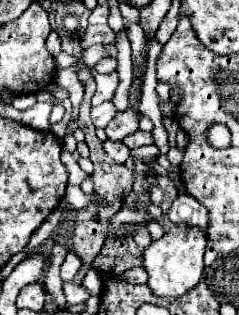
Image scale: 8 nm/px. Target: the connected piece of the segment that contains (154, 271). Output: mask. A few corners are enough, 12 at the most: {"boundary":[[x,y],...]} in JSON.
{"boundary":[[185,223],[143,253],[155,295],[181,297],[203,275],[207,233]]}

